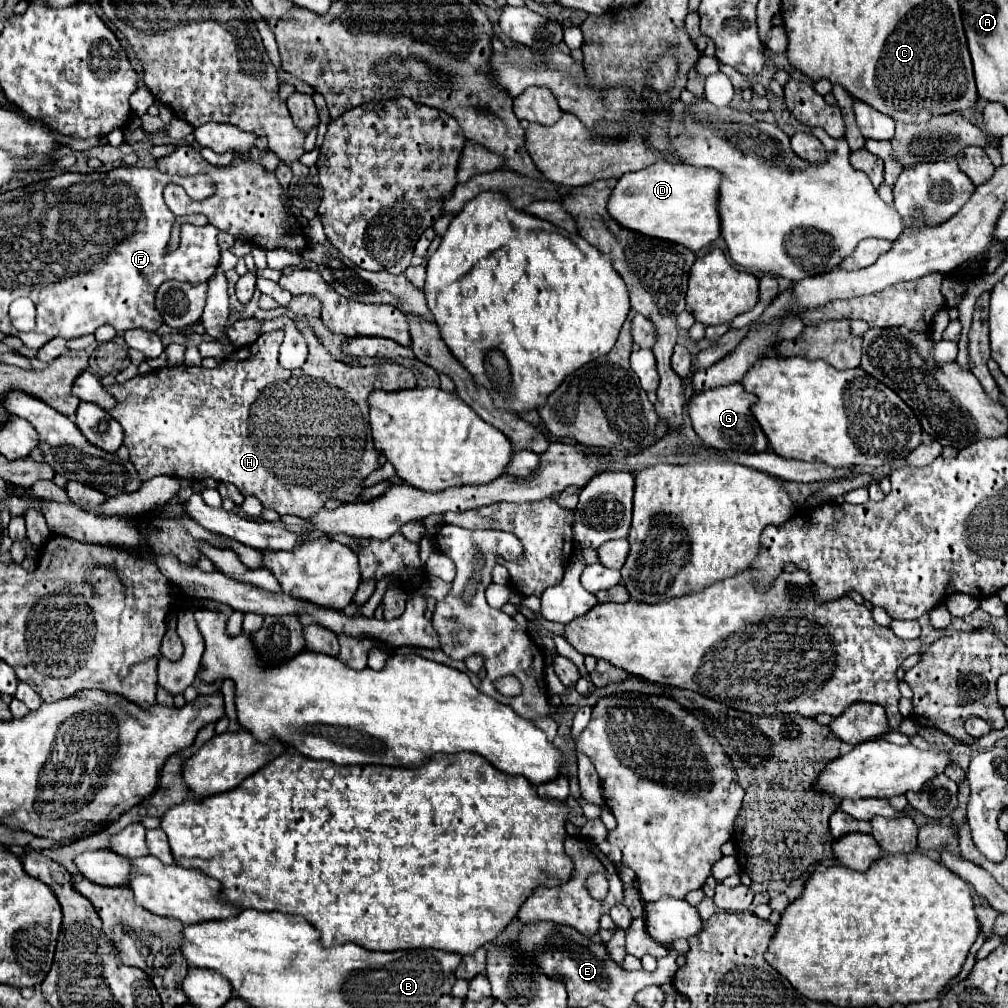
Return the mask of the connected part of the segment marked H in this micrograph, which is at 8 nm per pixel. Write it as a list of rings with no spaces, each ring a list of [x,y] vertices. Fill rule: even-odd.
[[[304,326],[302,332],[306,334],[310,354],[298,370],[286,370],[278,364],[278,346],[282,344],[284,332],[272,330],[262,334],[254,344],[236,348],[234,354],[212,370],[186,364],[164,366],[144,376],[138,374],[124,384],[106,386],[118,400],[118,408],[108,410],[108,414],[124,428],[130,462],[142,480],[160,474],[190,480],[210,476],[216,482],[226,480],[234,484],[242,496],[256,496],[264,508],[300,518],[308,518],[328,500],[360,502],[366,490],[362,482],[380,468],[380,452],[374,446],[368,418],[368,396],[374,390],[398,392],[416,388],[416,378],[412,370],[394,362],[372,366],[340,362],[318,344],[312,328]],[[142,388],[150,388],[144,398]]]

